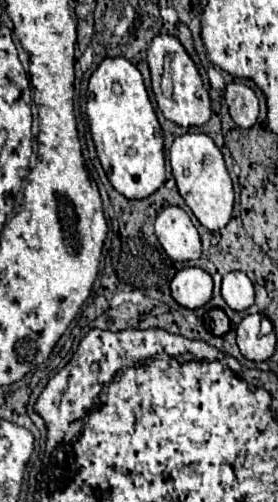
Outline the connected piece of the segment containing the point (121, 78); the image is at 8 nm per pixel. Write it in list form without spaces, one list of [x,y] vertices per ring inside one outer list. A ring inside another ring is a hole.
[[[122,56],[116,58],[104,58],[98,70],[90,76],[88,82],[88,102],[86,102],[86,116],[90,124],[92,140],[96,144],[98,158],[102,162],[102,168],[110,180],[110,184],[124,194],[126,198],[148,198],[152,192],[156,192],[166,181],[164,136],[154,112],[154,106],[148,98],[144,80],[140,70],[128,62]],[[119,84],[122,94],[114,94],[112,86]]]

